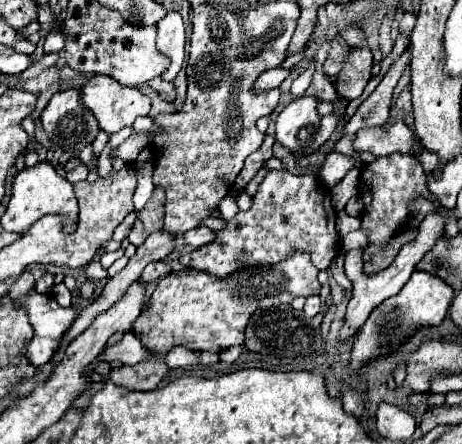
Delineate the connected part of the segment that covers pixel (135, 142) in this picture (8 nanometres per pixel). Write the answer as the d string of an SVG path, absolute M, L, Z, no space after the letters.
M145 133L131 135L125 143L121 143L117 149L111 151L111 157L117 157L121 161L135 161L135 157L143 149L143 145L149 145L149 137Z

